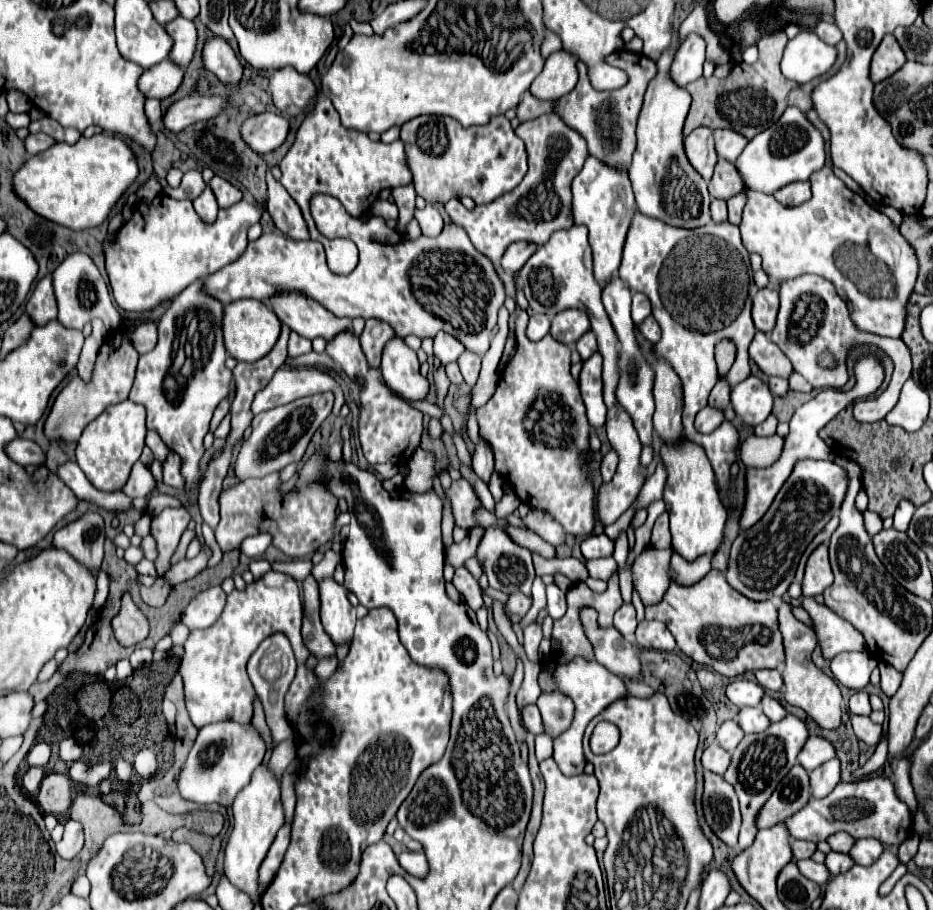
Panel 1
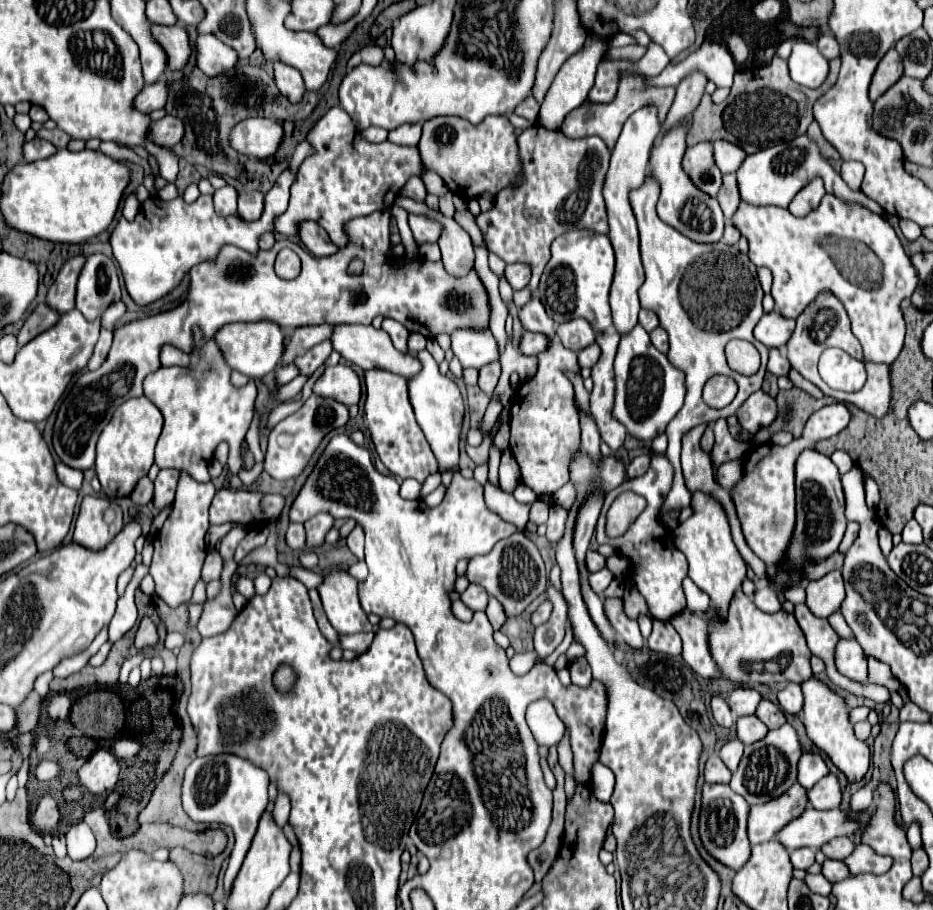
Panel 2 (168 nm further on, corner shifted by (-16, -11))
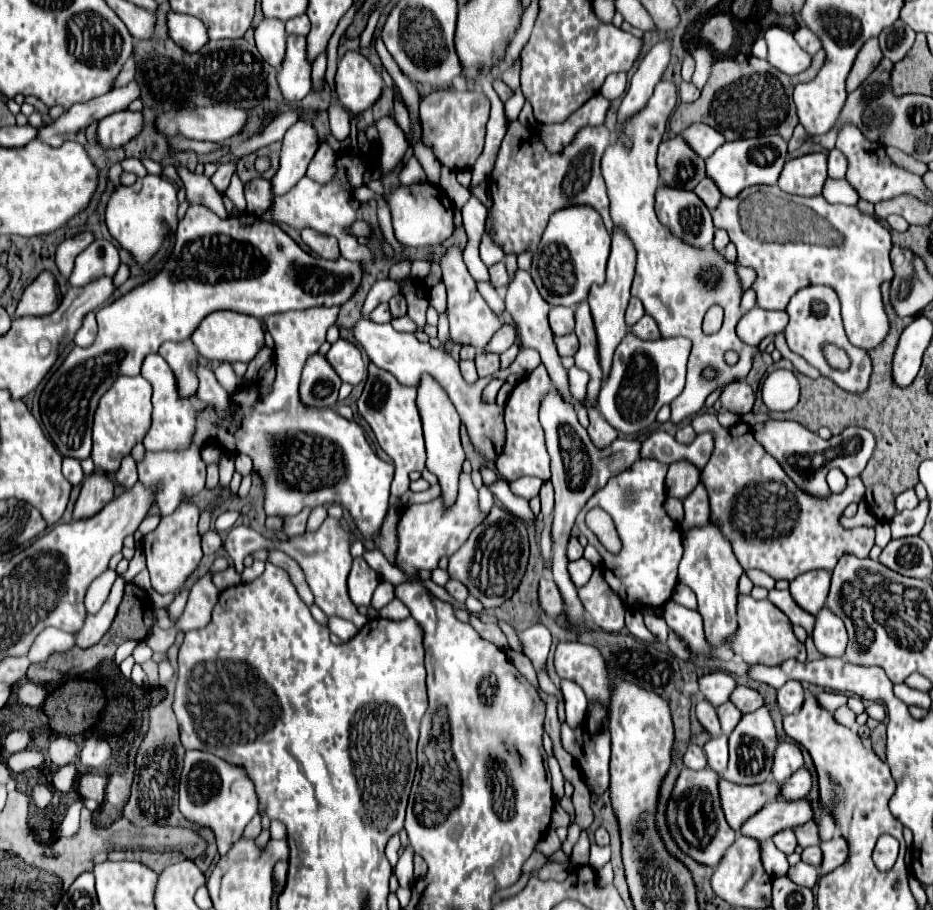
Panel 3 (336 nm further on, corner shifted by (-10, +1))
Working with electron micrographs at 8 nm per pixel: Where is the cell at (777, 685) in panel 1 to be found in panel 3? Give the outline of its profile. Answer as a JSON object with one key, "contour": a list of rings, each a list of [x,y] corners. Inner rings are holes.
{"contour":[[[786,682],[780,690],[778,690],[778,706],[782,710],[782,714],[794,714],[796,710],[802,708],[804,702],[804,688],[800,682]]]}

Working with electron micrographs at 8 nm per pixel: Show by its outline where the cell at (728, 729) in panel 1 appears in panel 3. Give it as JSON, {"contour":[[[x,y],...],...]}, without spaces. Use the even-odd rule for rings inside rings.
{"contour":[[[724,734],[718,738],[710,738],[704,744],[704,754],[708,760],[708,768],[712,768],[716,774],[722,774],[728,764],[728,738]]]}

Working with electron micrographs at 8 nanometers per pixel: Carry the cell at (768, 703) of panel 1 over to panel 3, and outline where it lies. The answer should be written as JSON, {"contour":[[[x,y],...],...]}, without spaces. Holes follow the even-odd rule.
{"contour":[[[736,686],[736,688],[732,690],[732,694],[730,694],[730,702],[732,702],[734,706],[738,706],[738,710],[742,710],[744,714],[746,714],[746,712],[754,712],[756,708],[764,706],[762,696],[760,696],[756,690],[746,688],[746,686]]]}

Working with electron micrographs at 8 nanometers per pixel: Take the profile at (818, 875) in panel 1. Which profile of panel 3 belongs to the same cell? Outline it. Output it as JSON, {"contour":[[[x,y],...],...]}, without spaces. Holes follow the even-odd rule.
{"contour":[[[798,862],[796,866],[790,866],[788,874],[786,874],[790,880],[794,880],[796,884],[800,886],[806,886],[806,888],[812,888],[818,880],[818,870],[806,862]]]}

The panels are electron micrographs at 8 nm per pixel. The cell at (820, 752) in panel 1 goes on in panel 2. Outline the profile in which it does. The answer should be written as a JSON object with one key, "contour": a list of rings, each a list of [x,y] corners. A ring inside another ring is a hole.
{"contour":[[[816,752],[804,754],[804,756],[800,758],[800,762],[798,762],[798,782],[800,782],[806,790],[810,790],[810,788],[812,788],[820,778],[824,778],[828,772],[830,772],[830,768],[828,768],[826,760],[824,760],[820,754],[816,754]]]}

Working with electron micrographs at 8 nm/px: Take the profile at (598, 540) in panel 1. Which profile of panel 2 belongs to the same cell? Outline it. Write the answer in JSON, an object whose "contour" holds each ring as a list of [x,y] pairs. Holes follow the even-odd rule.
{"contour":[[[590,550],[590,552],[586,554],[586,566],[588,566],[588,570],[590,570],[590,572],[602,570],[602,568],[606,568],[606,556],[602,556],[600,552]]]}

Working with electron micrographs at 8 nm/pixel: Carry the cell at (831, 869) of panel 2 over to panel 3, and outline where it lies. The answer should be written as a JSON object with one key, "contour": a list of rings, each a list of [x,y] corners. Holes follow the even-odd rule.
{"contour":[[[808,846],[808,848],[804,848],[800,856],[802,856],[802,860],[804,860],[806,864],[812,864],[812,866],[820,866],[820,860],[822,860],[822,852],[820,852],[820,848],[818,848],[818,846]]]}

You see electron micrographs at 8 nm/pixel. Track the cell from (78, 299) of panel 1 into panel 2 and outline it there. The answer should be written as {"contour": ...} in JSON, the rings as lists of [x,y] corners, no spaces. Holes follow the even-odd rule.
{"contour":[[[104,254],[88,256],[78,278],[76,308],[84,314],[84,318],[88,318],[88,322],[94,322],[118,300],[120,284],[112,258],[106,258]]]}

